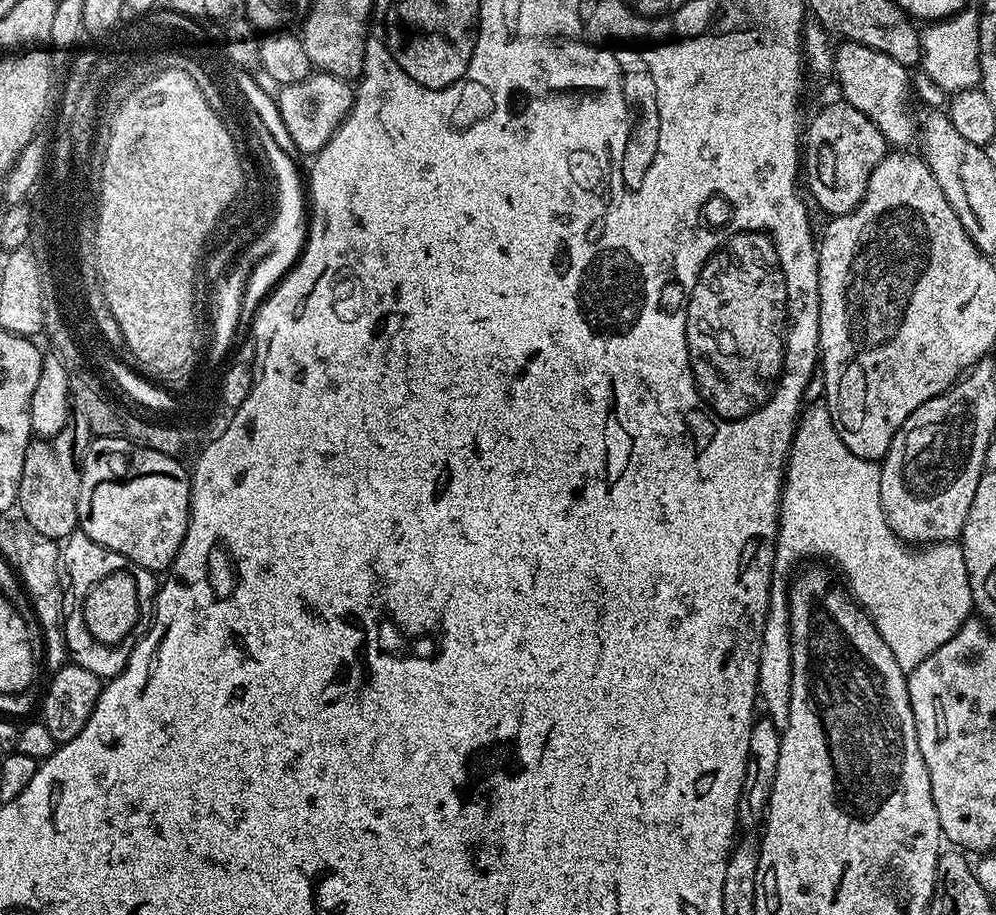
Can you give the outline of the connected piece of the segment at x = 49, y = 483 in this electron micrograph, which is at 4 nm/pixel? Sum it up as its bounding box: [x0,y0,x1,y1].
[18,422,90,542]

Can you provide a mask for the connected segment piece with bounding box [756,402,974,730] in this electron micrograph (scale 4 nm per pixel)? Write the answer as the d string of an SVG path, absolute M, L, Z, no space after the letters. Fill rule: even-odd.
M809 403L807 407L801 411L796 421L796 433L792 436L792 449L788 452L788 465L784 468L784 485L780 491L780 525L778 526L778 534L776 535L776 557L774 558L774 566L772 567L770 602L766 610L766 622L762 626L762 642L760 643L760 653L758 654L758 682L756 683L758 700L762 708L764 708L763 711L774 722L774 726L781 730L788 725L788 719L790 718L790 682L792 681L790 610L788 609L788 585L790 583L790 577L797 571L798 565L801 562L828 562L824 560L833 560L833 562L836 563L837 569L835 568L835 571L842 577L843 583L846 585L847 591L850 593L852 599L867 612L870 619L874 622L878 634L882 634L886 646L890 646L894 658L898 658L898 666L906 674L914 671L922 662L926 662L926 658L930 658L930 654L934 654L934 650L938 650L938 646L946 646L946 642L950 642L950 638L954 638L954 634L958 634L960 625L965 623L974 612L972 591L970 590L970 578L966 570L963 547L961 547L959 543L949 542L947 544L926 544L913 550L909 545L905 544L904 541L899 540L894 534L894 530L890 530L890 526L886 522L886 514L882 510L882 498L880 497L880 464L875 460L858 458L858 454L854 454L850 450L850 446L846 446L846 442L842 442L842 438L838 438L838 430L834 430L834 422L832 421L832 415L830 414L827 403Z

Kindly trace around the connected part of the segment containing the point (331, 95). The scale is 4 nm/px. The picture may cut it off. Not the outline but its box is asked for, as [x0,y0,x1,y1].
[275,70,354,154]

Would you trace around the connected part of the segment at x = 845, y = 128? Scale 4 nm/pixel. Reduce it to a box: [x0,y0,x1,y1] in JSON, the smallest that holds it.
[802,102,890,217]

